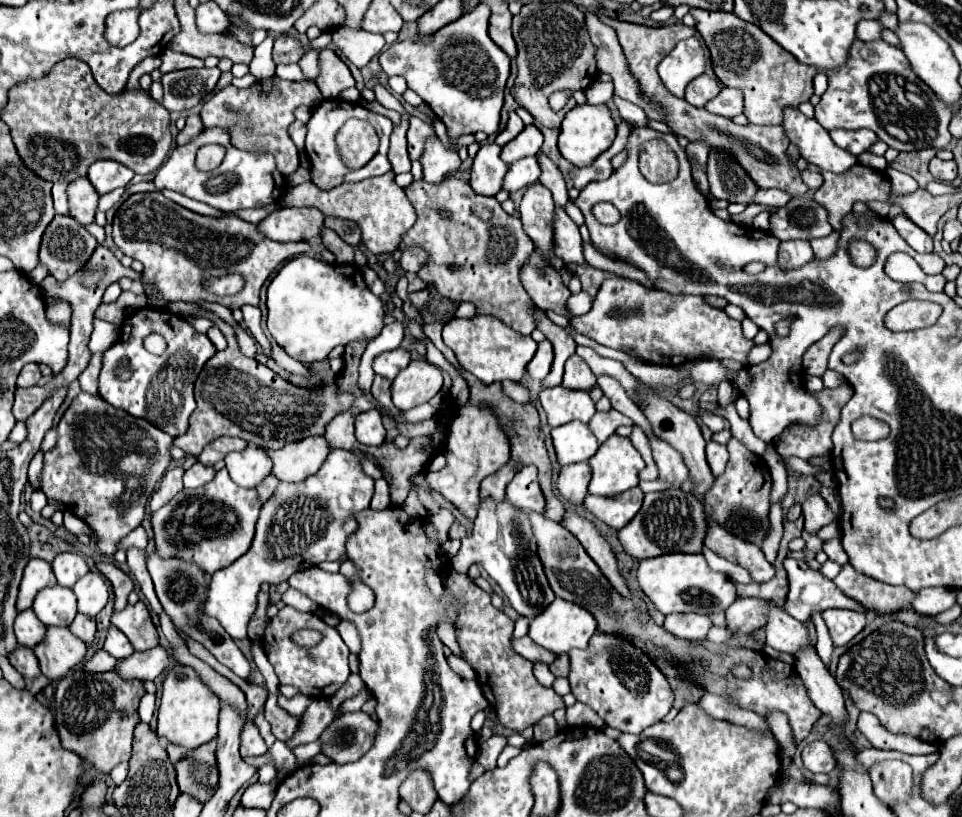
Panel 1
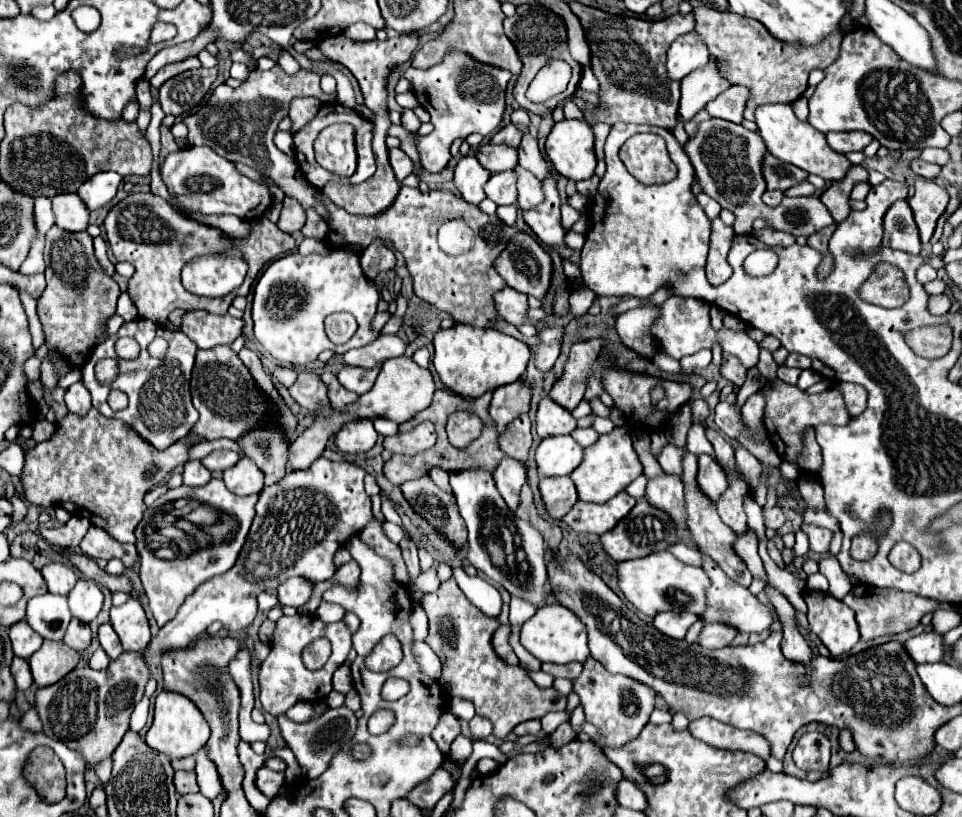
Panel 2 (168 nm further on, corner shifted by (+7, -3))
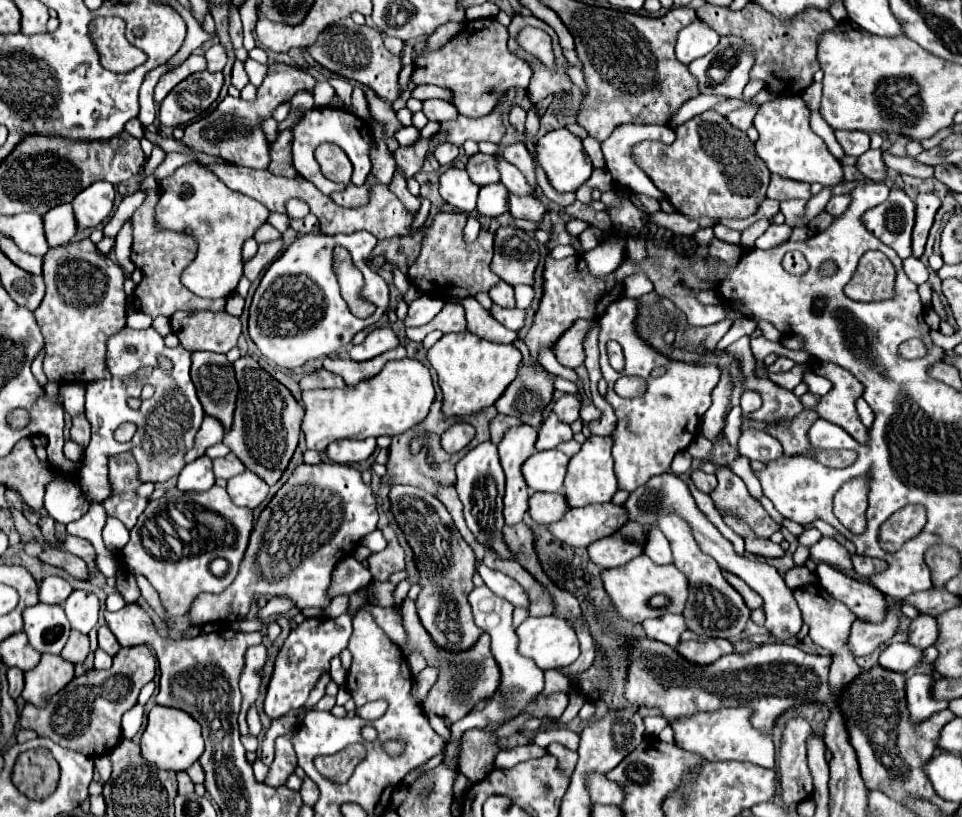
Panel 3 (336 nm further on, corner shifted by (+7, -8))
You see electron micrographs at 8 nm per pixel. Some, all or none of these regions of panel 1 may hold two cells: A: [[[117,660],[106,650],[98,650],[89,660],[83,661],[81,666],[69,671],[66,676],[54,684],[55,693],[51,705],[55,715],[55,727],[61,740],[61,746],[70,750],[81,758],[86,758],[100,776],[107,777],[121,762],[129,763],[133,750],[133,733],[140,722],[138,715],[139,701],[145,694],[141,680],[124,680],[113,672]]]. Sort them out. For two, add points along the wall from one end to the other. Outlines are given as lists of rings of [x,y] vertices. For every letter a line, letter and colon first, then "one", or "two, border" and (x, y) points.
A: two, border (80, 666), (84, 671), (90, 672), (112, 671)

